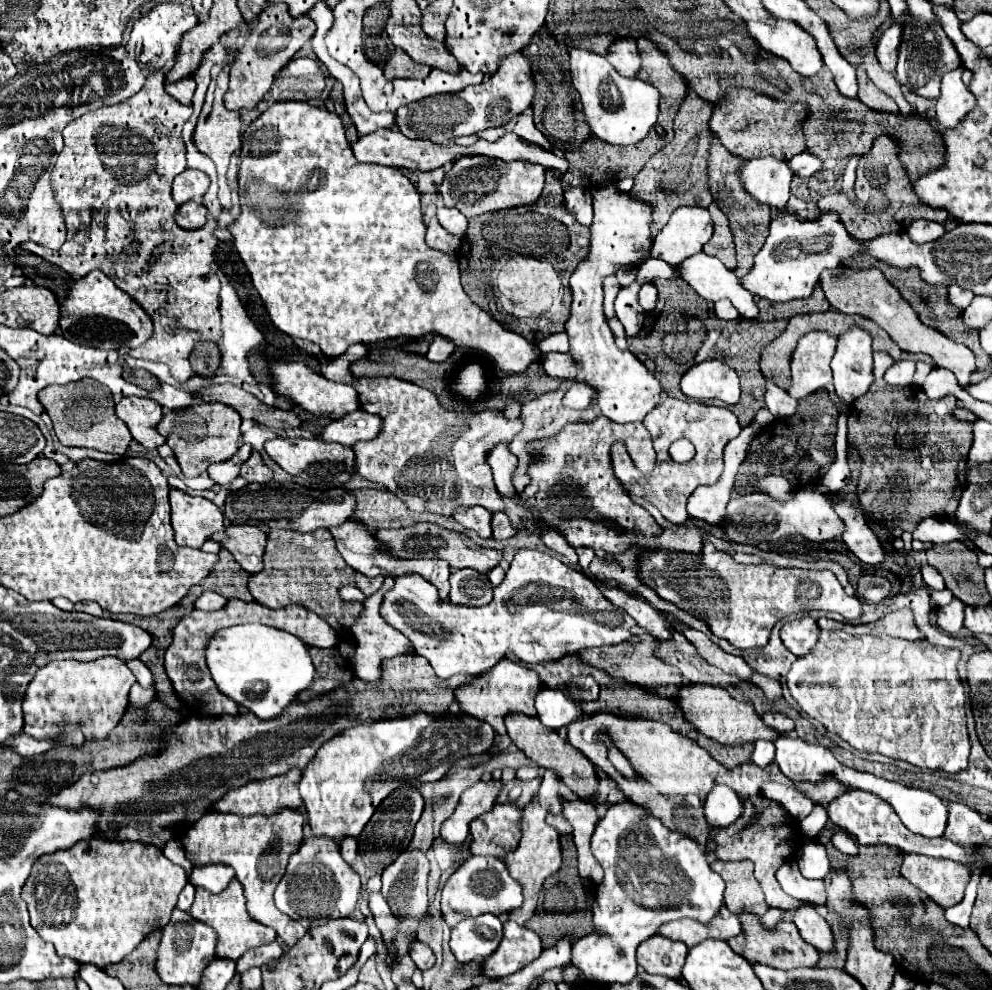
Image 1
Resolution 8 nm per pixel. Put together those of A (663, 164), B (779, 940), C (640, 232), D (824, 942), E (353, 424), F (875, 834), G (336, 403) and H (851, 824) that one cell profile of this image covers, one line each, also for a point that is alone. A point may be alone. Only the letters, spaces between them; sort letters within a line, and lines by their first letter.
A
B
C
D
E
F H
G

